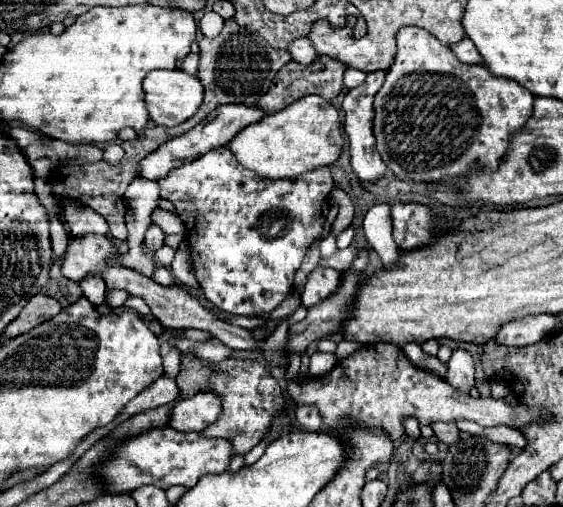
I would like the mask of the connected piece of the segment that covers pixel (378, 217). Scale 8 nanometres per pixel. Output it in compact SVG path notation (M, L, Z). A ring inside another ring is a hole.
M375 203L367 211L363 219L363 229L369 245L384 266L396 261L399 251L392 238L391 211L387 203Z

